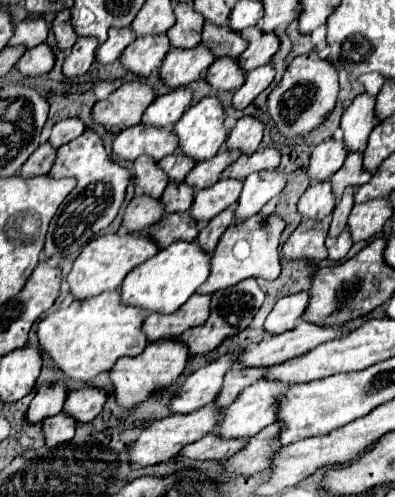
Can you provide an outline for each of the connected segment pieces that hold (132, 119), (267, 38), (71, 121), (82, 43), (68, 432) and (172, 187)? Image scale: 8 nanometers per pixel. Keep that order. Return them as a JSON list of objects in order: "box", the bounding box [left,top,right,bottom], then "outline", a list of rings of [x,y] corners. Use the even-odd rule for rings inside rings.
[{"box":[92,82,156,134],"outline":[[[124,82],[106,100],[100,100],[92,108],[92,118],[106,130],[118,134],[128,126],[142,120],[142,112],[154,102],[156,92],[144,82]]]},{"box":[238,26,280,72],"outline":[[[260,26],[244,28],[242,36],[248,40],[248,48],[240,54],[238,62],[246,72],[268,64],[280,46],[278,36],[274,32],[260,32]]]},{"box":[50,118,86,148],"outline":[[[66,118],[60,120],[54,128],[52,128],[52,136],[50,136],[50,144],[54,148],[60,148],[64,144],[68,144],[70,140],[74,140],[76,136],[80,136],[86,130],[86,124],[80,118]]]},{"box":[64,36,98,78],"outline":[[[92,36],[78,38],[76,44],[72,46],[72,50],[68,52],[66,60],[64,60],[64,76],[74,78],[80,74],[86,74],[94,62],[96,48],[98,48],[96,38],[92,38]]]},{"box":[42,412,76,446],"outline":[[[58,412],[54,416],[48,416],[42,422],[42,430],[46,436],[46,444],[56,446],[56,444],[62,444],[62,442],[68,442],[74,438],[76,420],[64,412]]]},{"box":[162,182,194,214],"outline":[[[170,182],[162,194],[162,204],[166,208],[166,212],[180,212],[184,214],[186,210],[190,210],[192,200],[194,200],[194,188],[188,186],[186,182]]]}]

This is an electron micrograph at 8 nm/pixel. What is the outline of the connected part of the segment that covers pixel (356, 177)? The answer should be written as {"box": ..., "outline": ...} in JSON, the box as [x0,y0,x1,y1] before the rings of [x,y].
{"box":[330,152,372,200],"outline":[[[350,152],[344,166],[330,178],[332,188],[334,188],[334,196],[338,200],[340,200],[346,186],[362,186],[372,178],[372,174],[362,168],[362,158],[364,158],[362,152]]]}

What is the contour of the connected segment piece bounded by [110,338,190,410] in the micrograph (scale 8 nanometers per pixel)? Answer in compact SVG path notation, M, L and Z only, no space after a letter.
M162 338L158 342L150 342L146 346L146 350L134 358L120 358L110 376L112 376L112 384L114 384L114 394L116 394L116 400L124 406L124 408L136 408L140 402L144 402L154 390L158 388L164 388L168 384L172 384L180 374L182 370L186 368L188 364L188 348L176 340L176 338Z

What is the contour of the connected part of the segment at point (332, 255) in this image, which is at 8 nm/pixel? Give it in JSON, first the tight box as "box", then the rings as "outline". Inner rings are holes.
{"box":[326,228,354,260],"outline":[[[344,228],[344,232],[340,232],[338,238],[328,238],[326,240],[328,258],[330,260],[342,260],[348,254],[348,250],[352,248],[352,244],[354,244],[354,240],[352,240],[348,228]]]}

